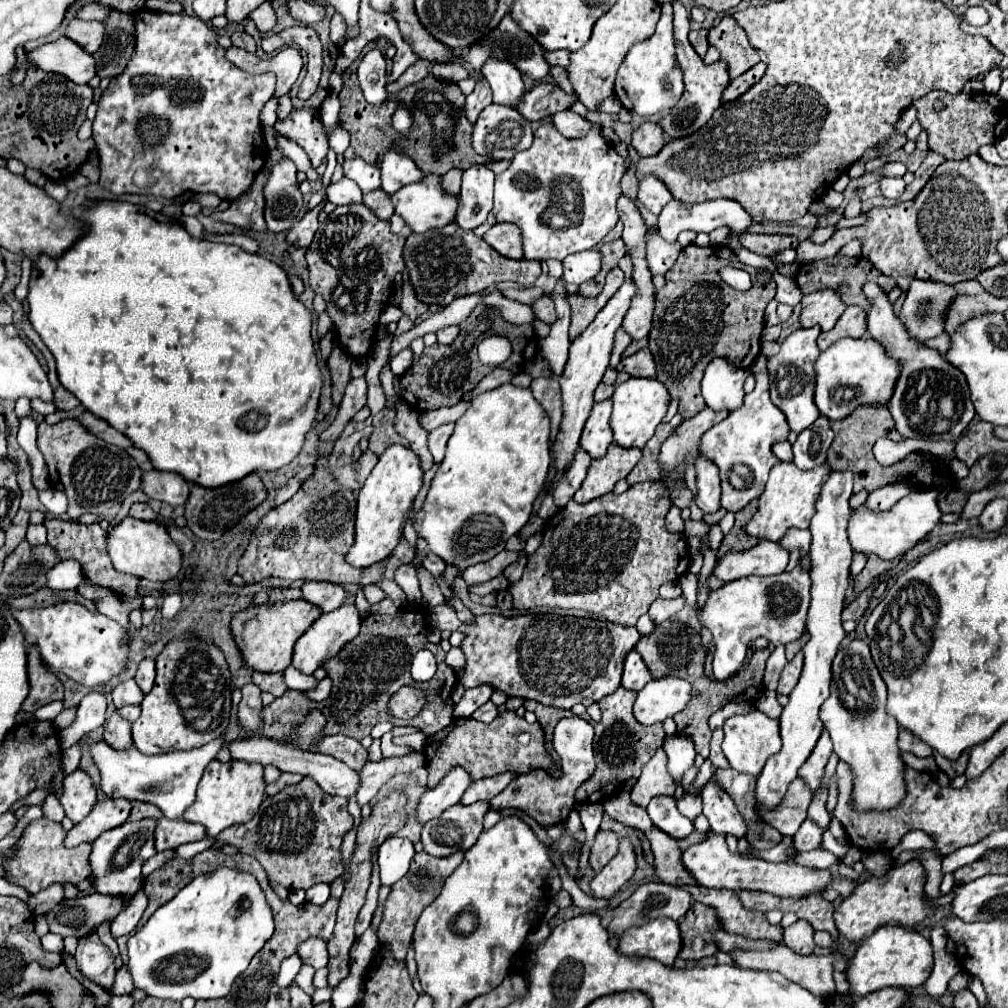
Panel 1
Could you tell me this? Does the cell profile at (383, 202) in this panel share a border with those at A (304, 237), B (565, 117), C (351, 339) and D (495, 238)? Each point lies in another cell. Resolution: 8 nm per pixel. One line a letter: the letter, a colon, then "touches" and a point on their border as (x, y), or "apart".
A: apart
B: apart
C: touches (374, 213)
D: apart

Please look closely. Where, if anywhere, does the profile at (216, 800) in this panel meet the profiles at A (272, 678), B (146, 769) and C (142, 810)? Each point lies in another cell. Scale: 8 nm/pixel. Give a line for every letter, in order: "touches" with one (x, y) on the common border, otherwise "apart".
A: apart
B: touches (197, 786)
C: apart

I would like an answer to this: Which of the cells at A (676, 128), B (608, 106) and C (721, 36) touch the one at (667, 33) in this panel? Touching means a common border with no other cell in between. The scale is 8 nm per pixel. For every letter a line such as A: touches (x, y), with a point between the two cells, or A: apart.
A: touches (676, 60)
B: touches (619, 98)
C: apart

